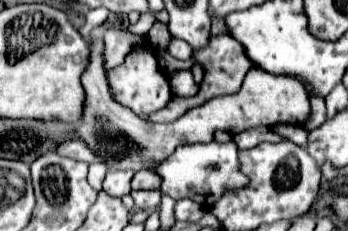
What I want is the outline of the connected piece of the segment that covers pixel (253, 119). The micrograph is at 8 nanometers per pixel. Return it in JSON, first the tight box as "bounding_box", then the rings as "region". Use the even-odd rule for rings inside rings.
{"bounding_box":[78,38,310,170],"region":[[[90,38],[92,58],[82,76],[82,84],[86,90],[86,108],[82,116],[82,126],[78,128],[78,136],[106,162],[112,170],[142,170],[152,168],[146,162],[160,162],[170,156],[182,144],[206,144],[214,140],[214,130],[226,130],[230,134],[238,134],[256,126],[274,126],[278,122],[284,124],[306,124],[310,116],[310,98],[298,80],[288,80],[286,76],[270,76],[270,72],[262,72],[262,68],[254,66],[246,78],[242,88],[236,94],[216,96],[202,106],[192,108],[178,120],[170,124],[150,124],[144,118],[130,112],[130,108],[118,104],[108,88],[106,68],[102,62],[102,38]]]}

